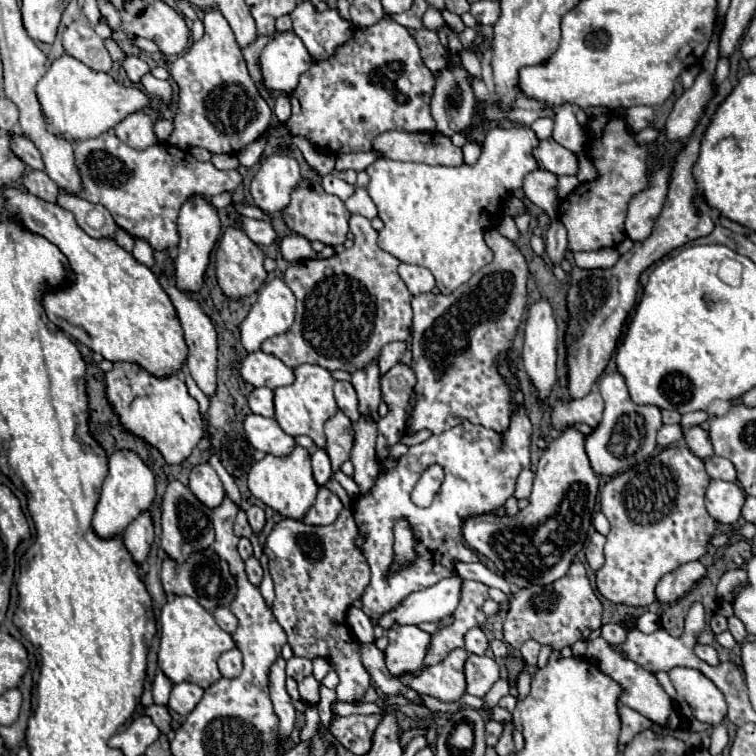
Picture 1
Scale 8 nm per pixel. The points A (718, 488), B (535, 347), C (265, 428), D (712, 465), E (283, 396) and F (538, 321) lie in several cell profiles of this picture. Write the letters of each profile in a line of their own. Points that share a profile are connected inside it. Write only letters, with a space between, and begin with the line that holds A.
A
B F
C
D
E

